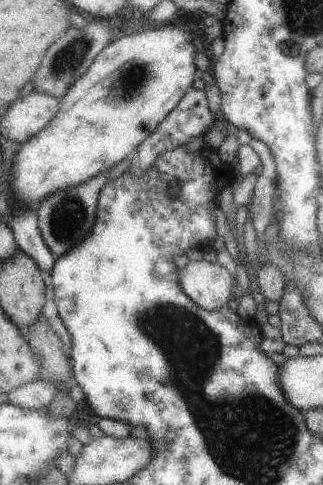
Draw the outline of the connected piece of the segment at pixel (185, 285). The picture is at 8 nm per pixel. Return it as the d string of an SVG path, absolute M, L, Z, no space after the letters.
M189 261L177 271L176 281L184 295L206 311L226 306L237 277L216 262Z

